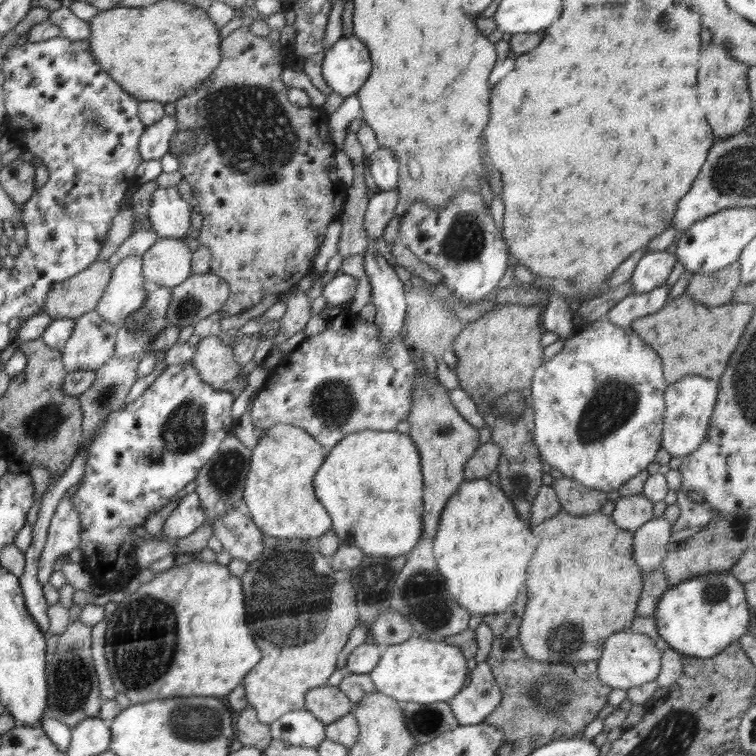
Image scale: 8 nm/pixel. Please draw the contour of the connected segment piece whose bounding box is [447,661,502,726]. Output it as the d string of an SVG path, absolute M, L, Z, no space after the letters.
M486 661L477 663L469 674L470 684L447 701L456 721L463 726L483 723L502 698L491 666Z

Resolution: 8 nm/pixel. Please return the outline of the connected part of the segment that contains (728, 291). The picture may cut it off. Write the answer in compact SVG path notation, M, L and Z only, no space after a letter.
M734 262L714 273L694 273L684 292L688 294L688 298L706 307L731 303L733 293L741 284L740 266L738 262Z

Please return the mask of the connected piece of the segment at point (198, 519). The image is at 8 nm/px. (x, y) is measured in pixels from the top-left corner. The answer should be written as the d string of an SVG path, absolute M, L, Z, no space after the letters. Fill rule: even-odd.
M196 491L182 493L174 511L166 518L162 526L165 538L182 538L192 534L199 526L206 522L206 513L202 509Z

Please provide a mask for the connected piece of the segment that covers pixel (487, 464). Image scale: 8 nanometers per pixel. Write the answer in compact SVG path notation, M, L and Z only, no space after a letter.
M491 440L481 444L466 461L463 475L466 481L487 478L499 465L501 448Z

